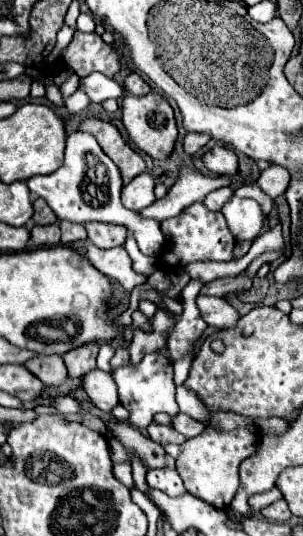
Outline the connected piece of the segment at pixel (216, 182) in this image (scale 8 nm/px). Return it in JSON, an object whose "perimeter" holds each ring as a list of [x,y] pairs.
{"perimeter":[[[184,164],[184,166],[180,166],[180,174],[178,174],[176,182],[168,188],[166,196],[156,200],[152,206],[140,210],[138,214],[144,216],[144,218],[154,218],[158,222],[174,218],[184,208],[188,208],[190,204],[202,202],[204,196],[210,190],[228,186],[232,180],[238,180],[238,178],[240,176],[216,176],[216,178],[210,178],[210,176],[204,176],[204,174],[196,172],[196,170],[192,170],[188,164]]]}

